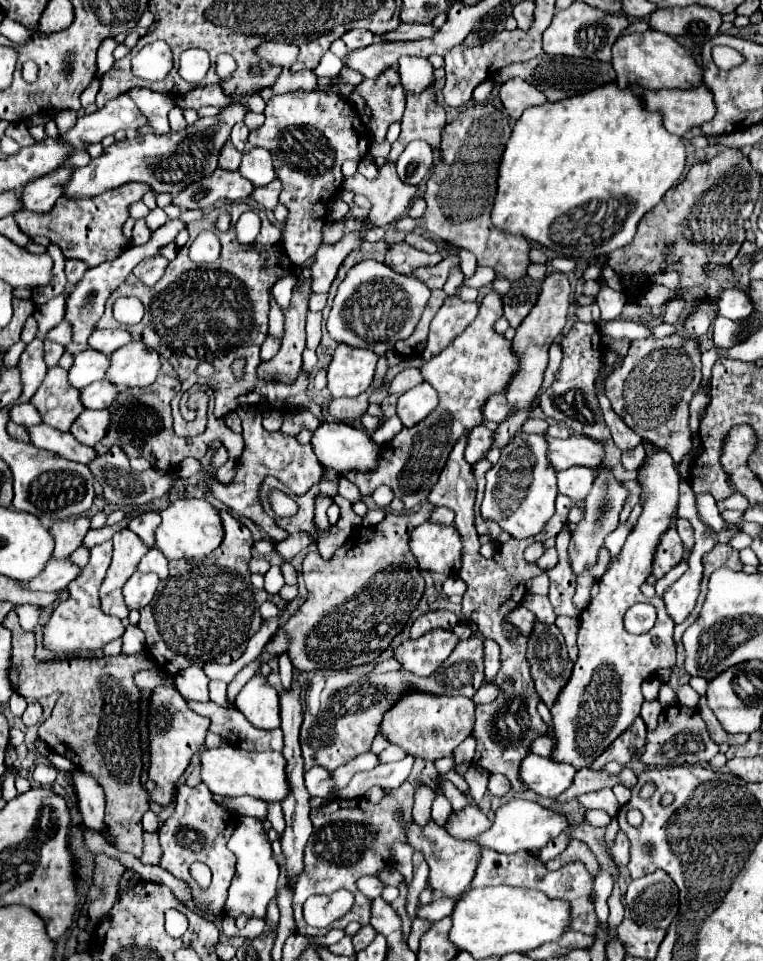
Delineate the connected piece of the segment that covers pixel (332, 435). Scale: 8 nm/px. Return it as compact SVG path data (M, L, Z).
M324 421L314 431L312 447L314 447L314 453L316 453L318 461L322 465L334 467L338 473L344 473L344 471L370 471L370 469L374 469L376 463L378 463L378 451L380 451L380 447L372 443L372 439L370 439L370 435L366 431L354 429L354 427L350 427L346 423L340 423L340 421Z

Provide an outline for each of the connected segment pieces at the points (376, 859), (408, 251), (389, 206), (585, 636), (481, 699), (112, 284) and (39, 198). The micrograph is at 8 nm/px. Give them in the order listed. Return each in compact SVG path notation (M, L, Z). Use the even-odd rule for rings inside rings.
M404 783L394 789L380 803L370 803L366 797L358 799L330 799L322 807L310 811L310 819L314 825L314 833L308 839L304 863L306 869L298 877L294 887L294 919L296 931L302 935L324 935L324 929L312 929L304 923L302 905L314 893L334 893L336 889L348 889L354 893L352 909L338 921L334 927L346 927L350 921L358 921L360 925L370 923L370 901L362 897L356 889L356 881L362 875L376 875L390 859L390 847L396 841L406 843L406 825L410 823L410 813L414 807L414 787ZM396 809L402 809L402 817L396 815Z
M404 241L394 243L386 251L386 257L384 257L384 263L392 271L396 271L400 275L412 275L414 269L418 269L418 267L432 267L432 265L438 265L440 261L442 261L440 253L424 253L424 251L418 251L418 249L410 247Z
M390 163L380 167L376 179L366 179L360 173L344 177L344 189L366 195L372 201L368 221L376 227L384 227L404 215L418 187L410 187L400 181L394 165Z
M658 449L650 459L646 459L638 481L642 483L642 503L644 511L628 535L622 553L614 563L608 565L606 573L600 579L600 593L592 597L590 605L580 613L580 631L578 631L578 659L574 671L562 687L562 695L550 707L552 729L548 731L554 737L554 749L550 759L556 763L570 763L576 771L590 767L596 757L600 757L606 747L620 737L640 715L644 703L640 683L658 673L658 669L670 669L676 663L676 645L672 639L674 621L668 617L661 597L646 599L640 591L640 585L652 573L654 549L660 535L668 529L670 519L676 515L678 507L678 481L674 461L662 449ZM634 603L652 603L656 607L656 623L646 635L630 635L624 629L622 617ZM656 629L664 629L664 643L652 643Z
M482 685L478 689L478 693L472 697L472 701L476 705L480 705L480 703L492 703L494 699L498 699L498 695L500 695L500 687L498 685Z
M174 219L174 221L168 221L166 225L162 225L160 229L156 229L150 237L150 243L144 243L142 247L130 247L128 251L124 251L118 259L114 261L106 261L98 267L92 267L84 273L82 281L74 287L74 291L70 293L68 297L68 303L66 303L66 319L72 323L72 341L74 343L86 343L90 333L94 331L94 325L98 323L98 319L102 317L104 313L104 305L108 301L108 297L112 295L112 291L132 273L132 269L140 263L140 259L148 257L148 255L158 255L158 249L170 241L174 241L174 237L184 229L186 225L180 221L180 219Z
M66 163L62 169L58 169L54 175L44 175L42 179L36 179L34 183L28 183L22 193L24 209L30 211L50 211L58 197L62 197L64 183L70 179L70 171L74 165Z

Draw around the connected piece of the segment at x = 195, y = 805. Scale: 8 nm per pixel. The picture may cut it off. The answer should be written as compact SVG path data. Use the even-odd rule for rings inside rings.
M200 783L196 787L188 787L188 785L180 785L178 787L178 795L176 795L176 809L174 813L162 823L158 837L160 837L160 845L164 851L164 857L160 861L160 865L170 871L174 877L184 879L192 893L198 889L198 903L200 905L208 905L208 913L212 915L220 915L222 905L226 901L226 893L230 887L230 881L234 877L234 865L236 865L236 855L226 847L232 831L236 827L234 815L230 811L226 811L224 807L216 805L212 801L212 793L210 789ZM194 861L202 861L212 869L212 883L210 887L202 893L200 887L196 885L196 881L190 875L190 863Z

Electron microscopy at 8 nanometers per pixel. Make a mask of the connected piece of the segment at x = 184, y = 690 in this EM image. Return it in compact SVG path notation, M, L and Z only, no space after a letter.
M188 667L186 671L174 677L176 689L184 699L192 701L208 701L208 677L200 667Z

